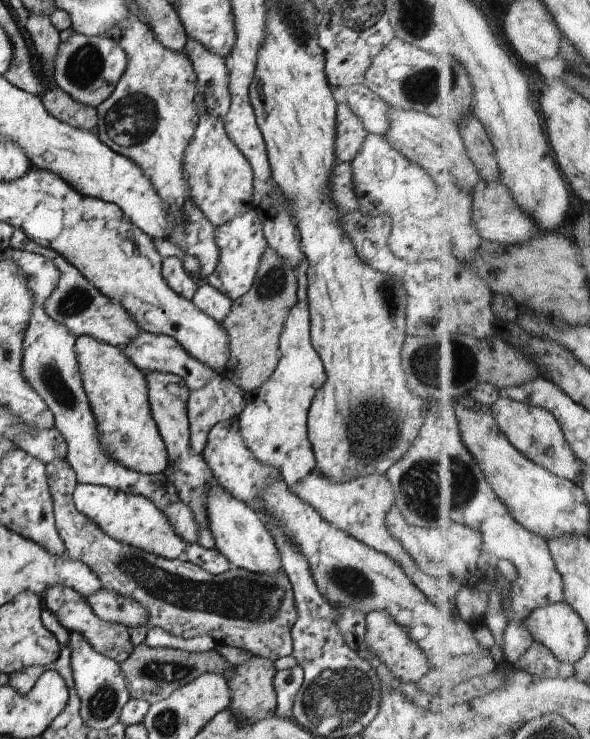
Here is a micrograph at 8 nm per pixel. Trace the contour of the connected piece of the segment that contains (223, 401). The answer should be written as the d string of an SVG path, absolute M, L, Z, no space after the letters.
M214 375L204 386L192 389L187 402L190 425L190 452L200 455L207 441L208 431L220 421L238 418L245 409L245 400L230 392L236 385L222 375Z

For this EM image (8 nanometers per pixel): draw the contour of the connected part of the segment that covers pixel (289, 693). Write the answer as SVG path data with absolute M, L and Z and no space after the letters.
M301 666L276 672L273 678L274 690L277 696L275 714L280 718L292 718L292 707L303 681Z

